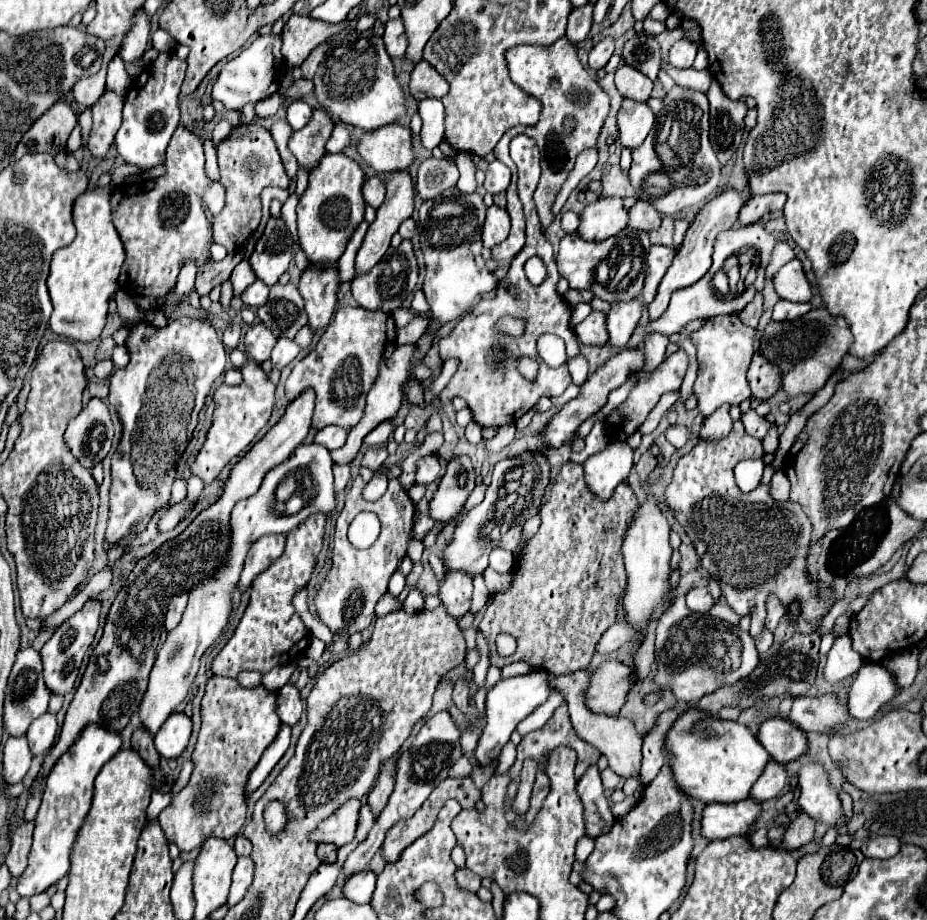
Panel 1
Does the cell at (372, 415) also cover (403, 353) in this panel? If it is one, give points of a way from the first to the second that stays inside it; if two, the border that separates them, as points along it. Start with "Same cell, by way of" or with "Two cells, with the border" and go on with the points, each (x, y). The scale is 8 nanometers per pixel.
Same cell, by way of (391, 384)

